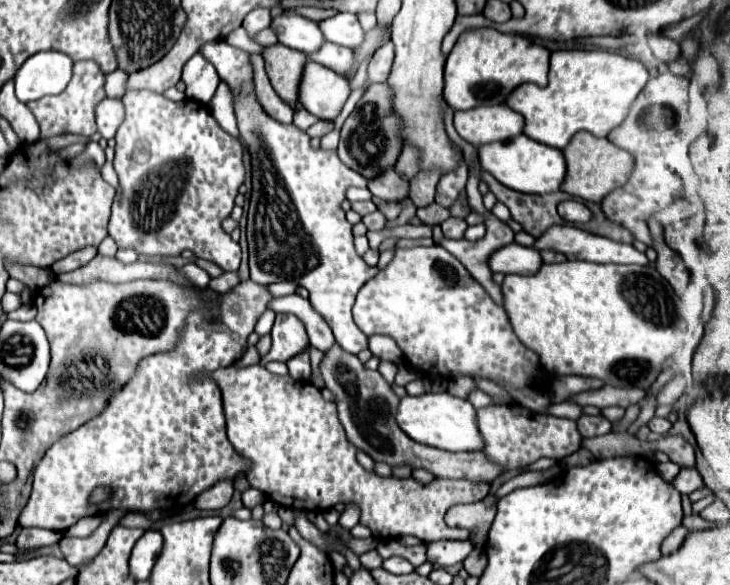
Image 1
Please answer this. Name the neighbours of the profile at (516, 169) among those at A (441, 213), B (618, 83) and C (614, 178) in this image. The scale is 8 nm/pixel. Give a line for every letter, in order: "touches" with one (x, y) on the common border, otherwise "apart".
A: apart
B: touches (540, 143)
C: touches (565, 169)

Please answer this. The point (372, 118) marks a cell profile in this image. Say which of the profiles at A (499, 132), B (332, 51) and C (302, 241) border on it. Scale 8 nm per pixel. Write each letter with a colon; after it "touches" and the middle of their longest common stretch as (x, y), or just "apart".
A: apart
B: apart
C: touches (349, 166)

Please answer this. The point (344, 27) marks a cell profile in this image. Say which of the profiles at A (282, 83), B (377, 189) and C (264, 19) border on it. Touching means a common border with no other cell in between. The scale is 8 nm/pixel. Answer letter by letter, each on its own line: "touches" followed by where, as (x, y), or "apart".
A: apart
B: apart
C: apart

